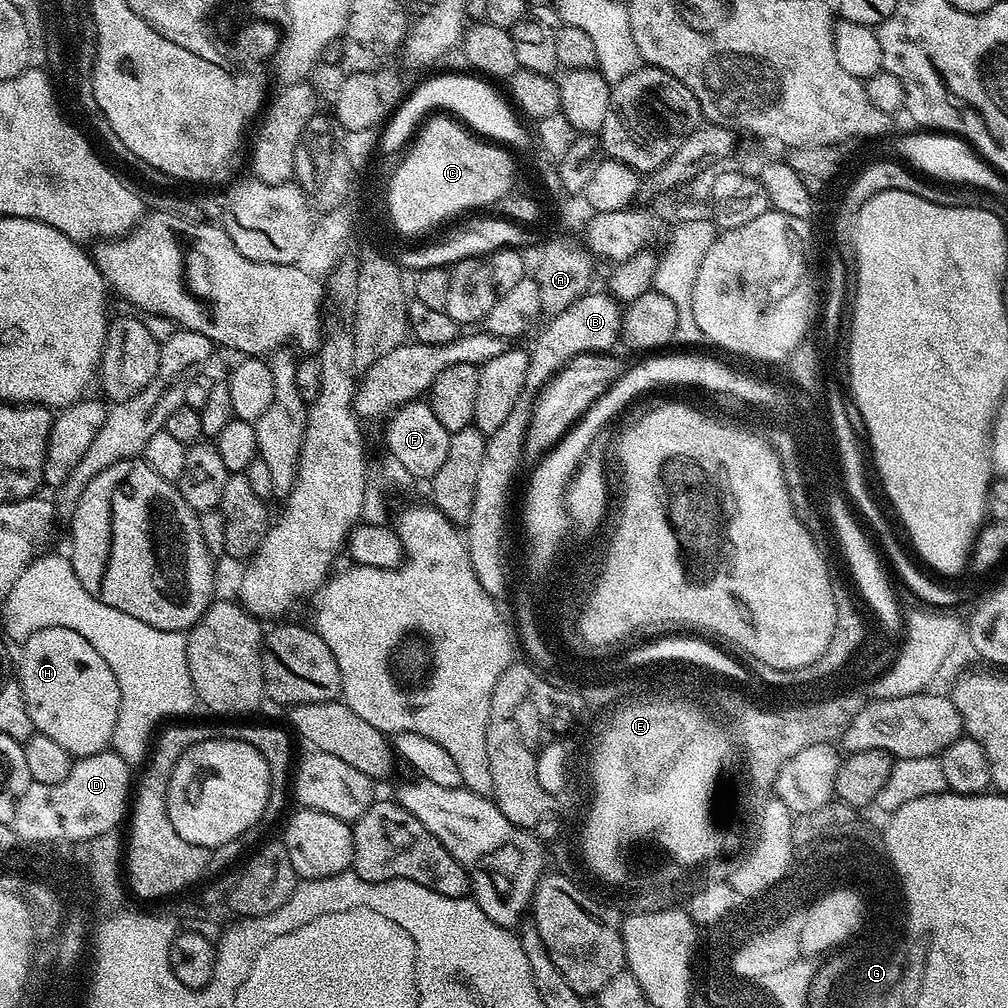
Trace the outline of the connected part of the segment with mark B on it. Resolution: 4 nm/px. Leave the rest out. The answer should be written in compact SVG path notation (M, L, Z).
M589 291L587 296L578 298L574 306L566 306L562 314L551 317L547 321L548 325L545 323L535 333L536 341L533 342L532 348L527 349L530 366L526 366L526 382L522 386L522 394L518 394L518 402L514 402L514 410L510 410L510 415L503 420L502 426L487 433L486 454L482 454L482 470L478 470L478 482L474 486L474 506L470 510L466 525L466 543L474 574L482 590L486 590L490 597L500 598L508 588L508 572L504 569L506 555L497 551L500 517L509 515L510 512L508 491L511 490L512 479L520 468L524 439L536 396L575 356L584 353L607 353L611 349L608 347L620 340L621 305L613 300L607 291L596 291Z

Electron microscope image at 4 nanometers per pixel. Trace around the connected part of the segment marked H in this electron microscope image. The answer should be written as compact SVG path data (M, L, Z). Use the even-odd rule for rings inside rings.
M50 626L30 634L21 648L24 649L20 656L18 652L18 679L26 698L26 711L30 714L30 722L34 722L36 732L58 742L58 746L74 758L105 751L112 743L114 722L118 722L120 713L118 682L114 678L114 670L106 666L106 658L102 658L102 654L98 654L98 650L94 650L82 634L62 626Z

